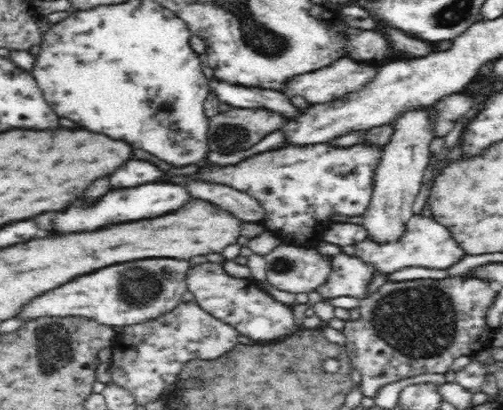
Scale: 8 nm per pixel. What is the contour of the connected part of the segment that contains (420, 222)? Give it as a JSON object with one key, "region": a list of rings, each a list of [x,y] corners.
{"region":[[[417,214],[407,223],[405,223],[405,233],[401,235],[400,240],[389,244],[377,244],[367,237],[361,243],[353,245],[339,245],[340,252],[347,256],[355,256],[361,261],[373,266],[377,273],[391,274],[395,271],[403,271],[406,267],[425,267],[427,269],[447,269],[455,261],[459,261],[465,251],[461,246],[455,243],[451,238],[449,230],[443,225],[437,223],[435,219],[421,217]]]}

